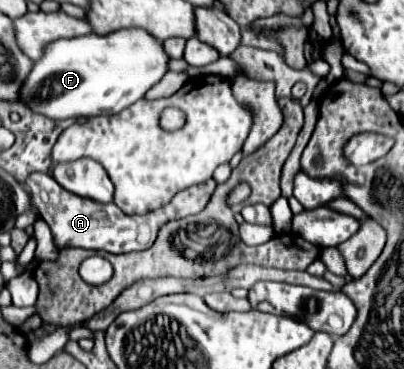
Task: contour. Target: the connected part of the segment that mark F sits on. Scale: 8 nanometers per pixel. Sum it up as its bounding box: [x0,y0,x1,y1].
[22,29,170,119]

